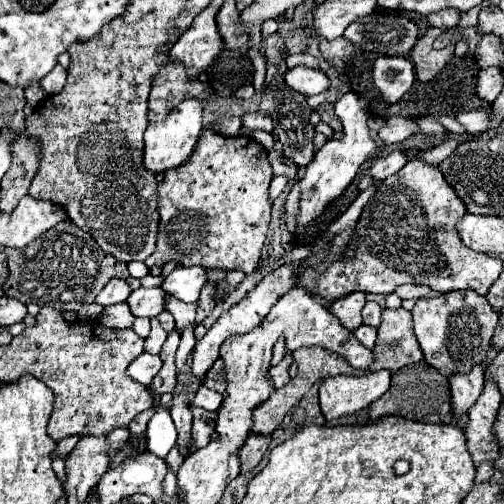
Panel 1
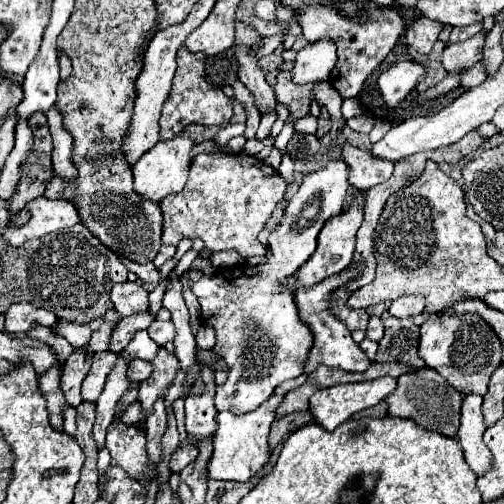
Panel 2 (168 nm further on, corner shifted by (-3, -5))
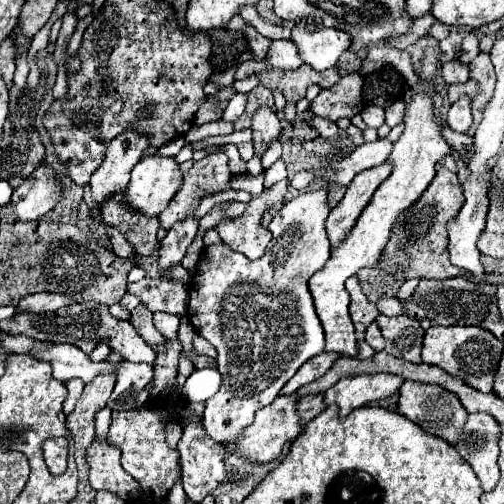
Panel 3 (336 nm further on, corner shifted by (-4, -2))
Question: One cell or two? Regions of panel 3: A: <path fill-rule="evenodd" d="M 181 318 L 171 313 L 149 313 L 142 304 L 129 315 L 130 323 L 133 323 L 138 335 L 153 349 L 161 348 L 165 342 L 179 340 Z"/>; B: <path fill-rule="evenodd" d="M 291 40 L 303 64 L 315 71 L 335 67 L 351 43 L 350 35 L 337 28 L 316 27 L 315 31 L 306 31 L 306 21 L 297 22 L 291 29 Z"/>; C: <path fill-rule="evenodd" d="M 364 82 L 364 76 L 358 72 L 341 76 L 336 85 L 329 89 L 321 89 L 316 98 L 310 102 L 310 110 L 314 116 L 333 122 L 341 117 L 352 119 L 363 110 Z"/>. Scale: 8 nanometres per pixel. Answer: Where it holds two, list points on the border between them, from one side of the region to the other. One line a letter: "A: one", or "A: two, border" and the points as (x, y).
A: two, border (153, 314), (153, 326), (165, 341)
B: one
C: one

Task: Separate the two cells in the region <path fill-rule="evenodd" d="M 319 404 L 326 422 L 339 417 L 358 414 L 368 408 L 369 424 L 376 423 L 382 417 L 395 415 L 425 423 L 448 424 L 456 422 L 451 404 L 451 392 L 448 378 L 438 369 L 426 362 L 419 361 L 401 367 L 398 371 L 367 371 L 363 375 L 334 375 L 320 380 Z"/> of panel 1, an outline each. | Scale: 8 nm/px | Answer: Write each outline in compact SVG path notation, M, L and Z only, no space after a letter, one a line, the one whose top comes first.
M419 361L391 372L391 384L387 393L374 401L368 408L369 424L376 423L382 417L395 415L425 423L448 424L456 422L451 404L451 392L448 378L438 369L426 362Z
M367 371L363 375L334 375L320 380L319 404L326 422L358 414L387 393L391 371Z

